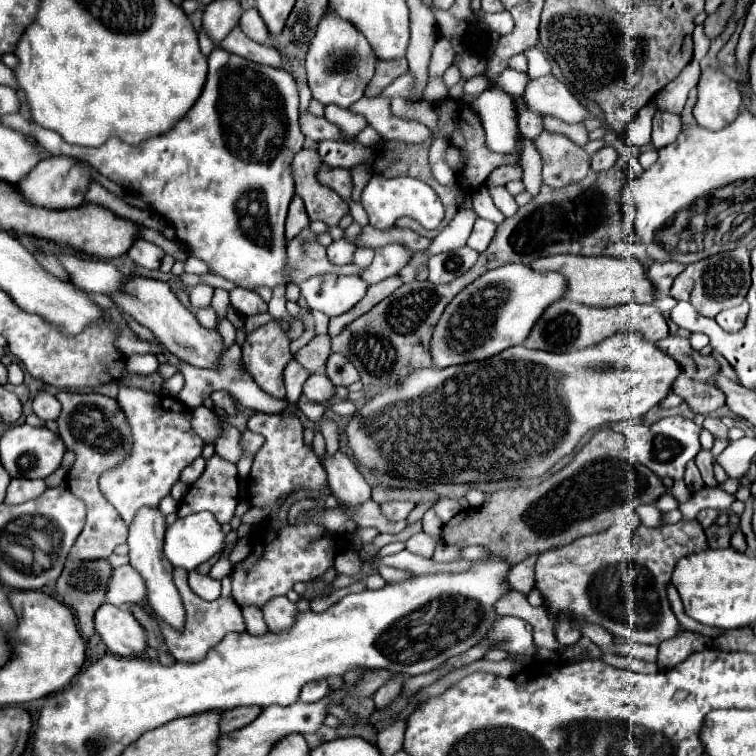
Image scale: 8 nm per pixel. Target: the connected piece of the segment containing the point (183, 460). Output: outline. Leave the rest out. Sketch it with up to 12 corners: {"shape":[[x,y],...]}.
{"shape":[[120,383],[132,451],[100,477],[130,525],[204,441],[188,409]]}

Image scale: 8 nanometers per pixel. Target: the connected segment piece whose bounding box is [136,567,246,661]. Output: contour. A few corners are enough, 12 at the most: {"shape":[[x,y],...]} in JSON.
{"shape":[[174,567],[186,621],[172,629],[150,607],[176,661],[200,661],[228,631],[244,631],[236,601],[204,601]]}

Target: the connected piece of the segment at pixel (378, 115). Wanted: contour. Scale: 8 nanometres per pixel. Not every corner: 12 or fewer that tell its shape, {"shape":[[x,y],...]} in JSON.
{"shape":[[362,97],[352,113],[364,115],[384,139],[422,143],[426,125],[392,115],[388,97]]}

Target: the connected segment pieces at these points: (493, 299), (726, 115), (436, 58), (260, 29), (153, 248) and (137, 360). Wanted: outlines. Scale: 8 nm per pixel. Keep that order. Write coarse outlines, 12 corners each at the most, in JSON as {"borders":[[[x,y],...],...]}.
{"borders":[[[510,263],[444,309],[438,369],[522,345],[566,293],[556,271]],[[704,69],[692,109],[698,125],[720,129],[740,113],[738,81]],[[438,39],[428,67],[430,75],[442,75],[452,65],[450,41]],[[244,11],[238,25],[256,43],[270,37],[260,13]],[[138,239],[128,251],[134,263],[160,269],[164,251]],[[132,355],[128,371],[158,369],[156,355]]]}

